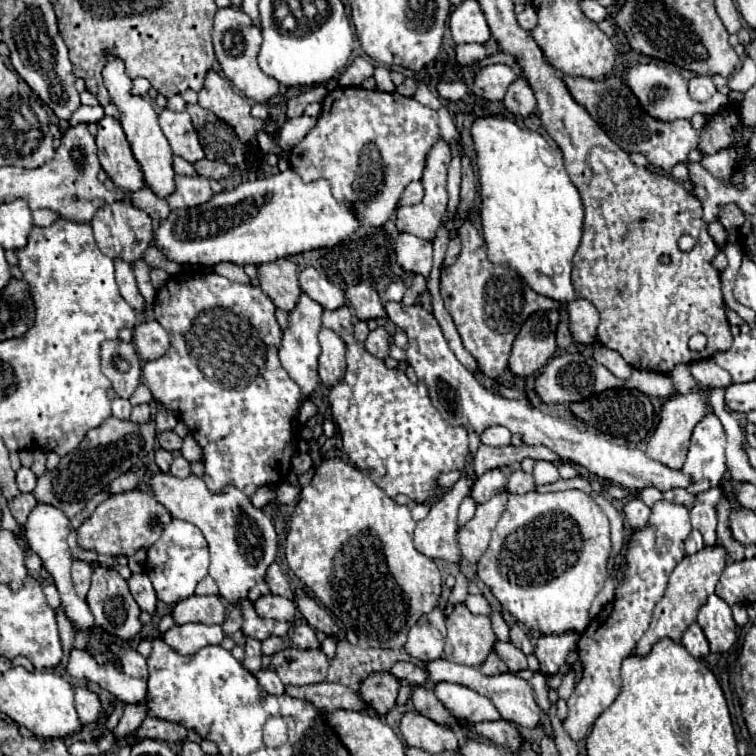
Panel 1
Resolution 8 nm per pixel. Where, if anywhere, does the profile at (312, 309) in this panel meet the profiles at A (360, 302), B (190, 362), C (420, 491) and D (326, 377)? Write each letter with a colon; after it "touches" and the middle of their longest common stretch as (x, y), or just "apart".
A: apart
B: touches (284, 367)
C: touches (321, 317)
D: touches (318, 357)

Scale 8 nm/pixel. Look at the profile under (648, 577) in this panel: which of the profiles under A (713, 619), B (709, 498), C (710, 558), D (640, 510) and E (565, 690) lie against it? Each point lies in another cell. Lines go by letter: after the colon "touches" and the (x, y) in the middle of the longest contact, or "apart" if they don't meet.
A: apart
B: touches (690, 519)
C: touches (656, 604)
D: touches (646, 524)
E: touches (572, 691)

